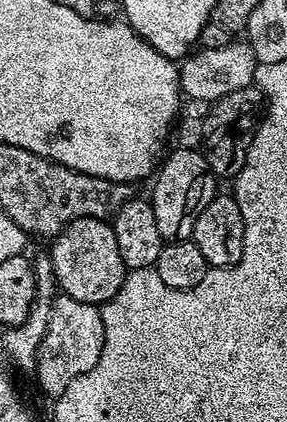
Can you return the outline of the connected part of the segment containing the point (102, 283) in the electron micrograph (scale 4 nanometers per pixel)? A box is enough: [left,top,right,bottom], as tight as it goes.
[51,218,126,306]

